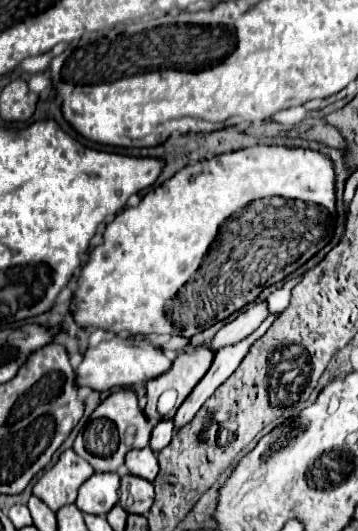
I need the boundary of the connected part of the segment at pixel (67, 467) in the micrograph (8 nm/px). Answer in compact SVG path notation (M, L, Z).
M74 450L62 452L60 460L36 482L34 496L40 498L52 512L66 504L74 504L80 486L94 474L92 466Z

